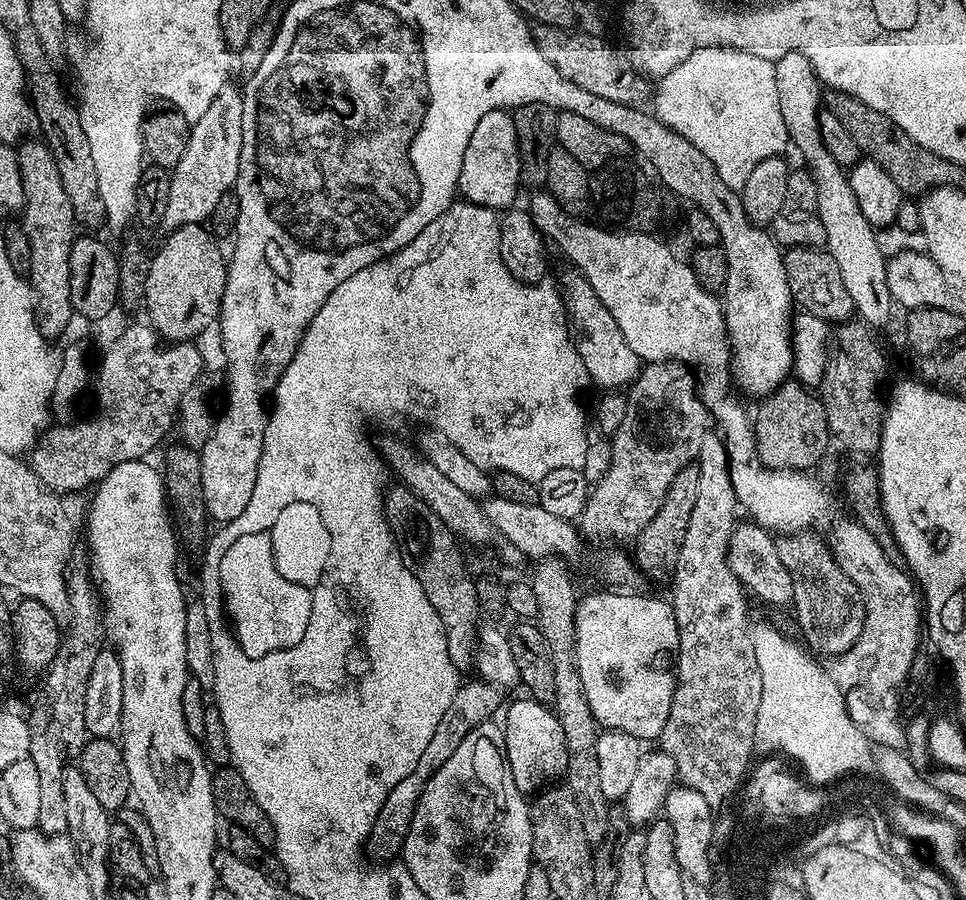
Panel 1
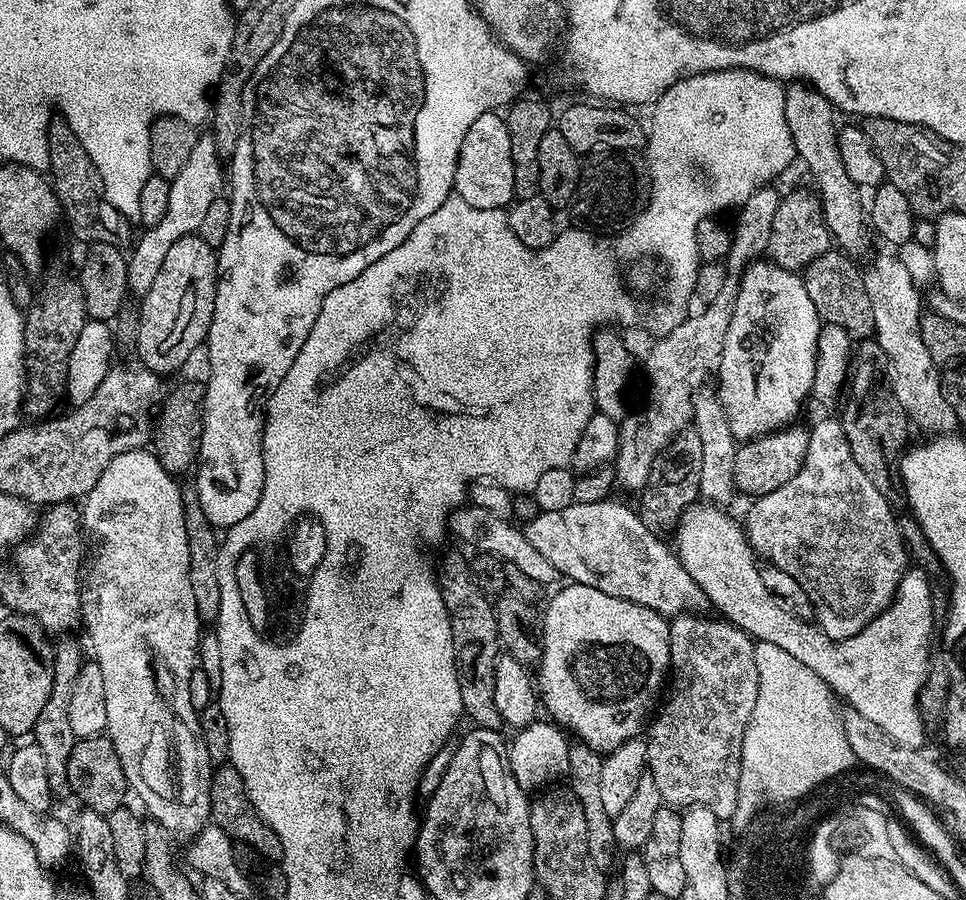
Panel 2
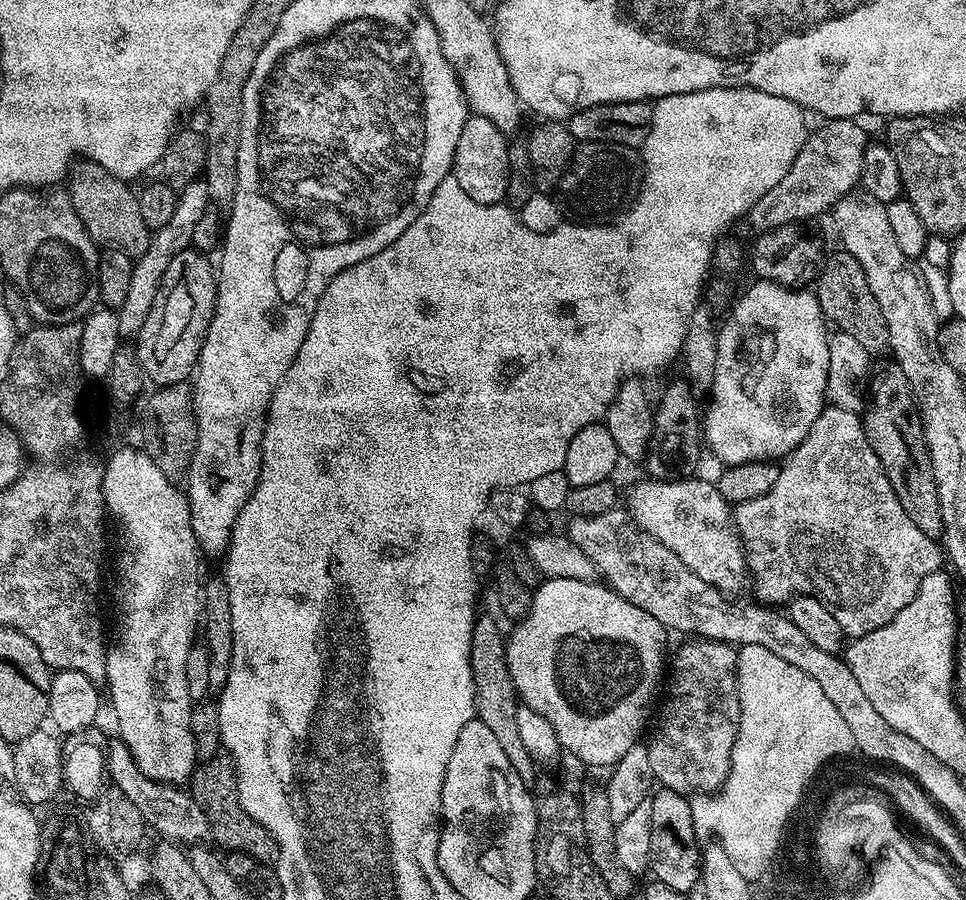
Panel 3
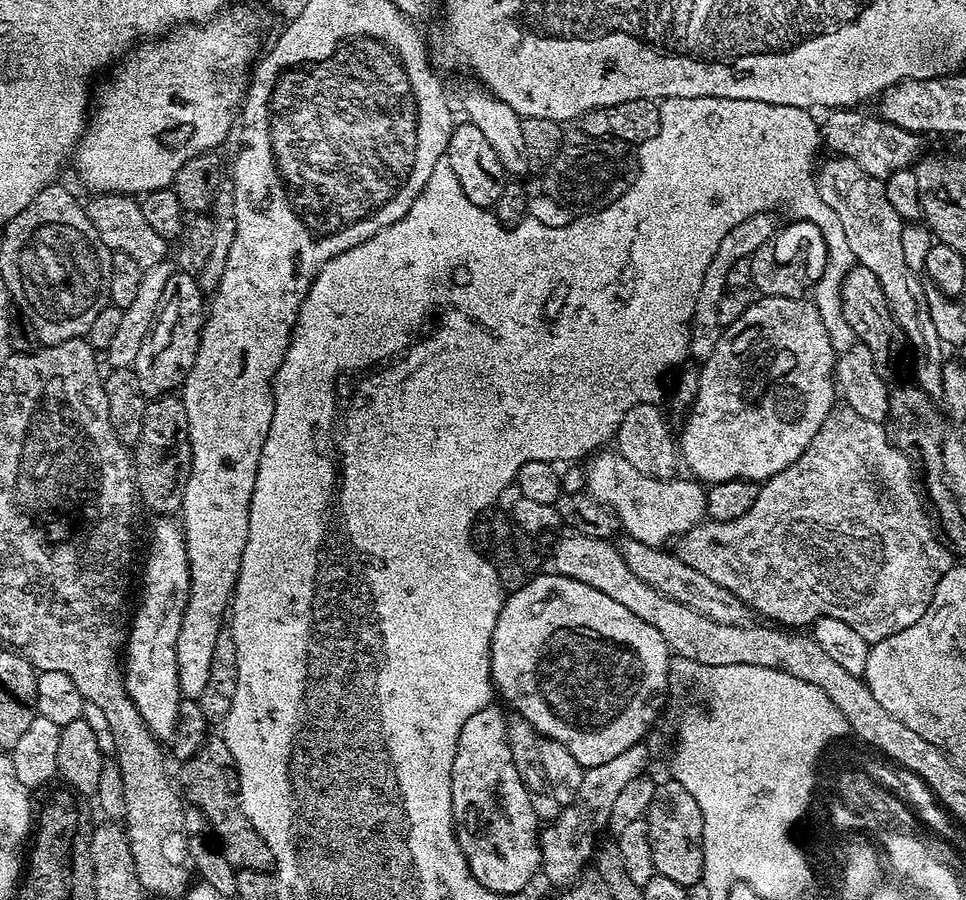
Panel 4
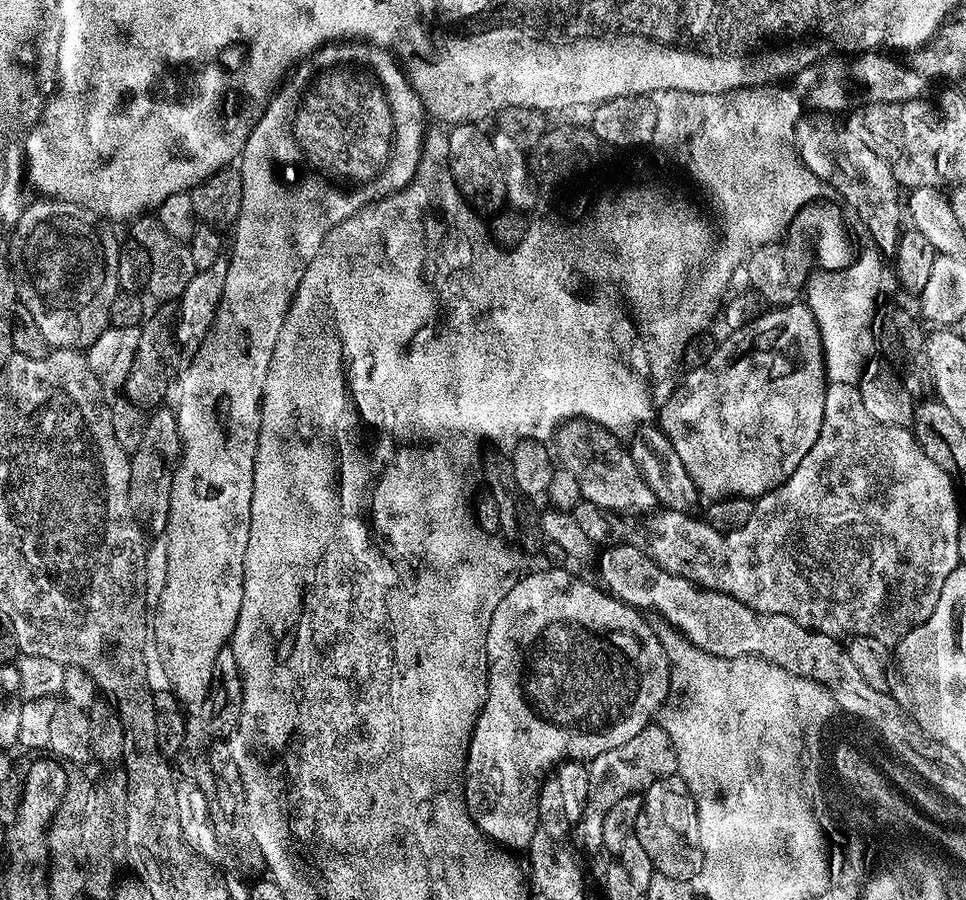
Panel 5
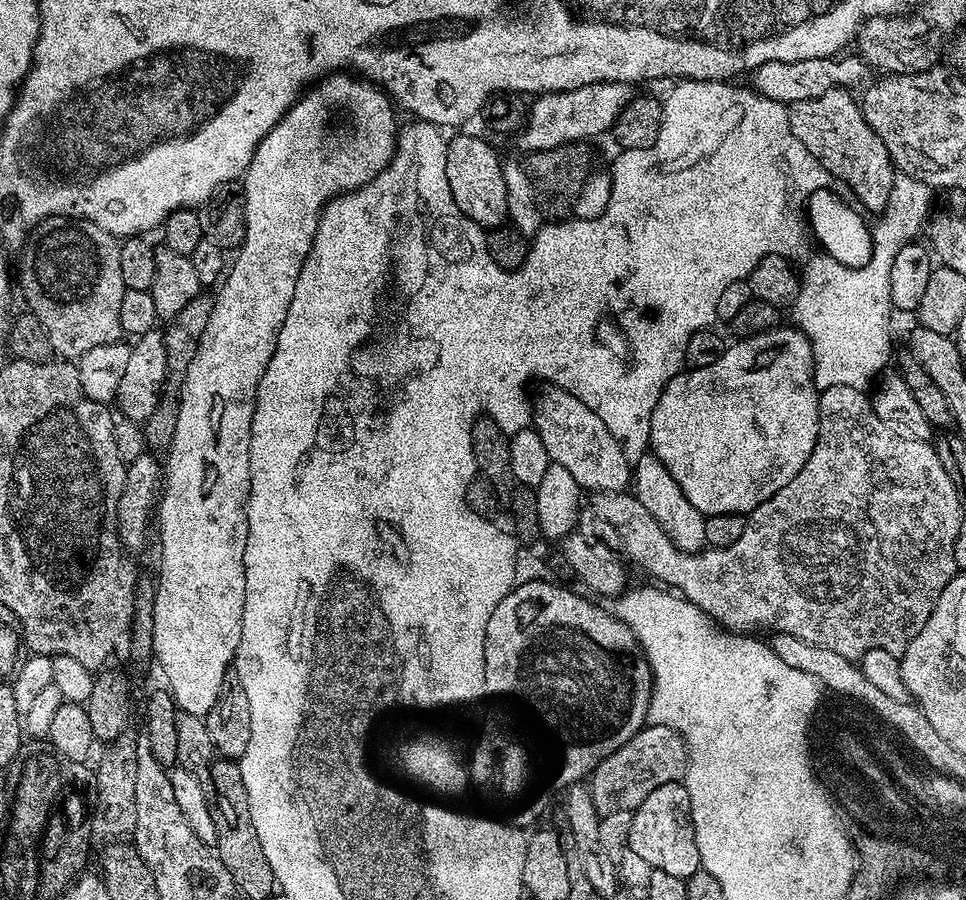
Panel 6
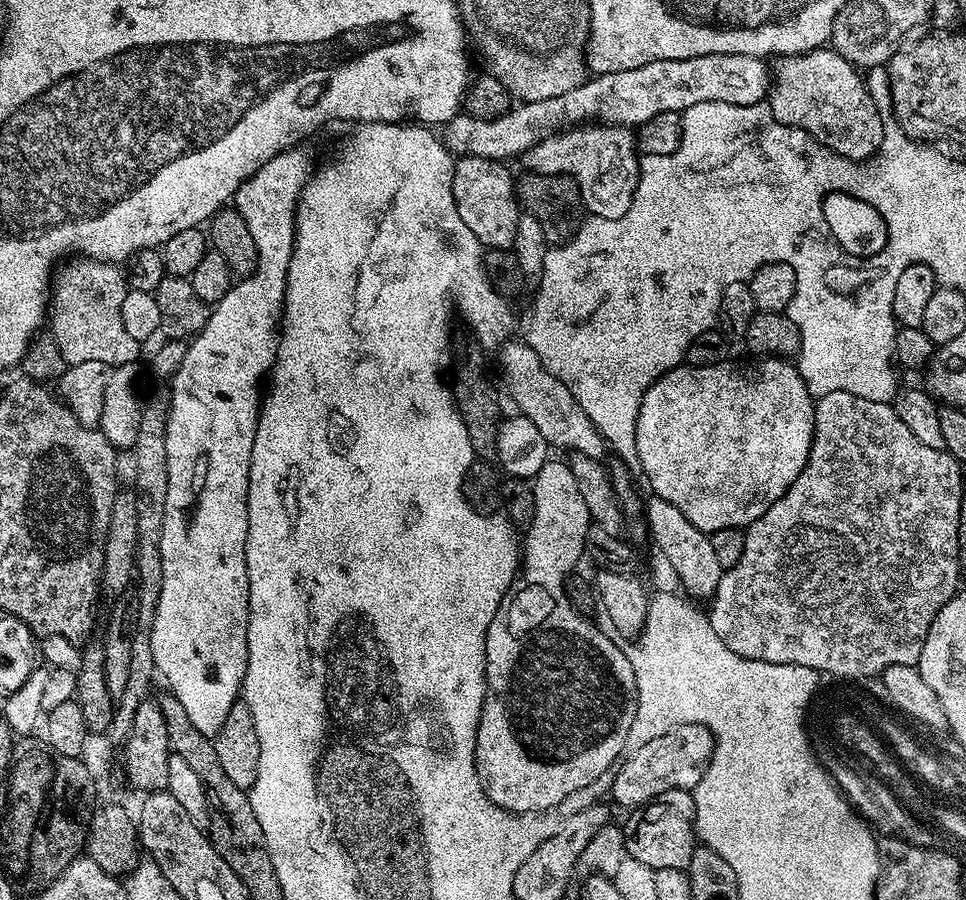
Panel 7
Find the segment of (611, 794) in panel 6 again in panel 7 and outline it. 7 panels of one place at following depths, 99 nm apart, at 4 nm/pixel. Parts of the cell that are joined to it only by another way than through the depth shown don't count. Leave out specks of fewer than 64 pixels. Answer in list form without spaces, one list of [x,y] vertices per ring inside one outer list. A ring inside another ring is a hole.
[[[704,724],[678,726],[658,738],[648,740],[631,753],[628,761],[625,759],[615,769],[612,784],[610,780],[610,796],[612,792],[613,798],[624,810],[631,810],[647,804],[666,790],[699,789],[703,785],[708,763],[712,760],[713,747],[713,734]]]

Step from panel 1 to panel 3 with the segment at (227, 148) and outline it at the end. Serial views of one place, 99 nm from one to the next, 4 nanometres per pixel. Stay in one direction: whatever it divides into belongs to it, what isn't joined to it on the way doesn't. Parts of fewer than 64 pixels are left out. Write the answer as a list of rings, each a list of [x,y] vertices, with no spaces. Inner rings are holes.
[[[204,178],[190,182],[186,187],[179,189],[170,222],[166,222],[166,226],[155,229],[150,246],[146,246],[146,254],[135,257],[130,274],[130,291],[126,293],[126,302],[122,302],[122,306],[117,311],[121,337],[135,338],[140,335],[142,326],[146,322],[146,314],[150,314],[150,306],[154,306],[154,298],[158,294],[162,274],[166,274],[166,266],[170,266],[172,259],[177,254],[182,254],[182,250],[192,247],[196,223],[202,219],[202,214],[206,214],[209,206],[207,182]]]

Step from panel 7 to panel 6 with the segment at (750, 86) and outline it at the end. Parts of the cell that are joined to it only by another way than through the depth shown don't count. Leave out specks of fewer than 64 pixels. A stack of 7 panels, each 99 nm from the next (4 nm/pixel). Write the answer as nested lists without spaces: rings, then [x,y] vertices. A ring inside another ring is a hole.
[[[848,54],[810,58],[798,62],[766,62],[751,73],[750,84],[760,95],[777,100],[785,106],[797,104],[800,100],[818,98],[822,94],[826,94],[826,90],[835,88],[852,90],[855,89],[855,84],[863,85],[869,79],[867,76],[870,73],[870,68],[859,55],[844,55]],[[609,80],[601,84],[578,86],[578,90],[537,95],[528,109],[526,126],[518,133],[521,153],[541,152],[563,144],[588,142],[591,136],[600,136],[603,132],[605,135],[633,96],[633,85]]]

